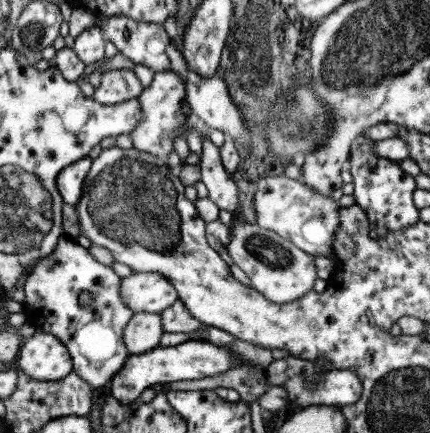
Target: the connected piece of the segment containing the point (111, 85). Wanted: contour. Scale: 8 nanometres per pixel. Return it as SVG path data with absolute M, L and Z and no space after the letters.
M112 69L101 73L96 88L93 88L92 98L100 104L116 104L128 99L137 98L142 86L130 69Z

